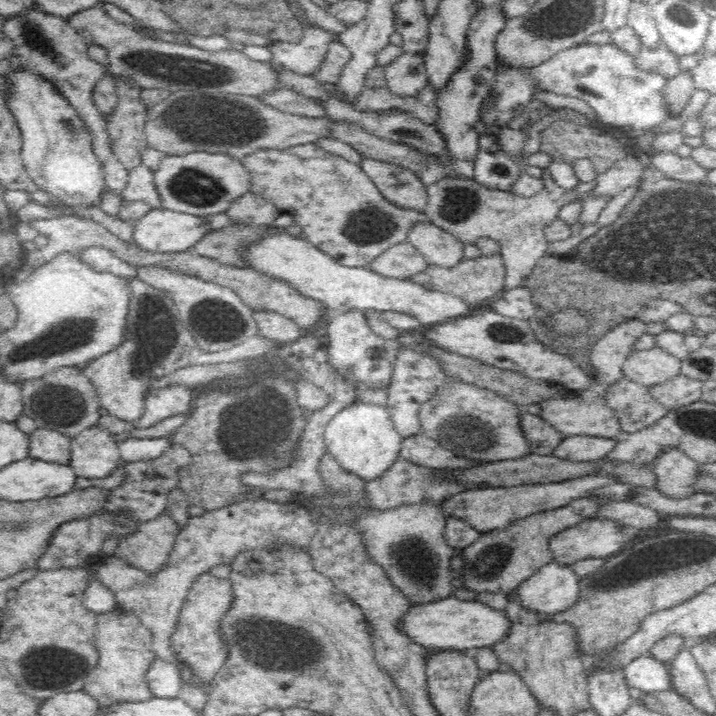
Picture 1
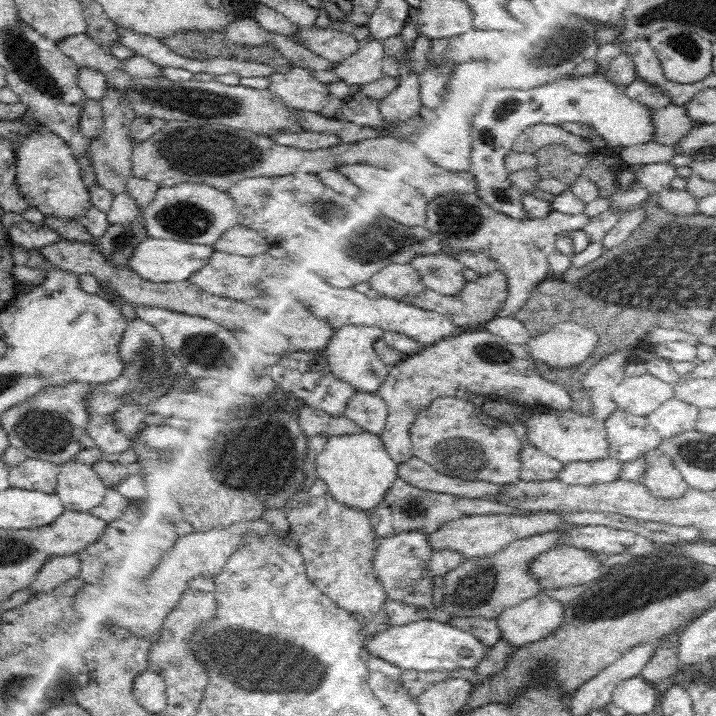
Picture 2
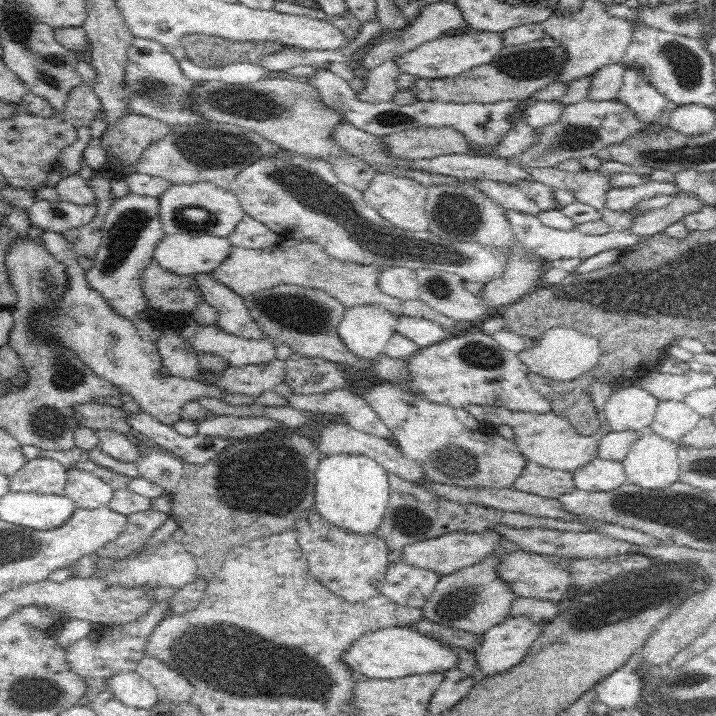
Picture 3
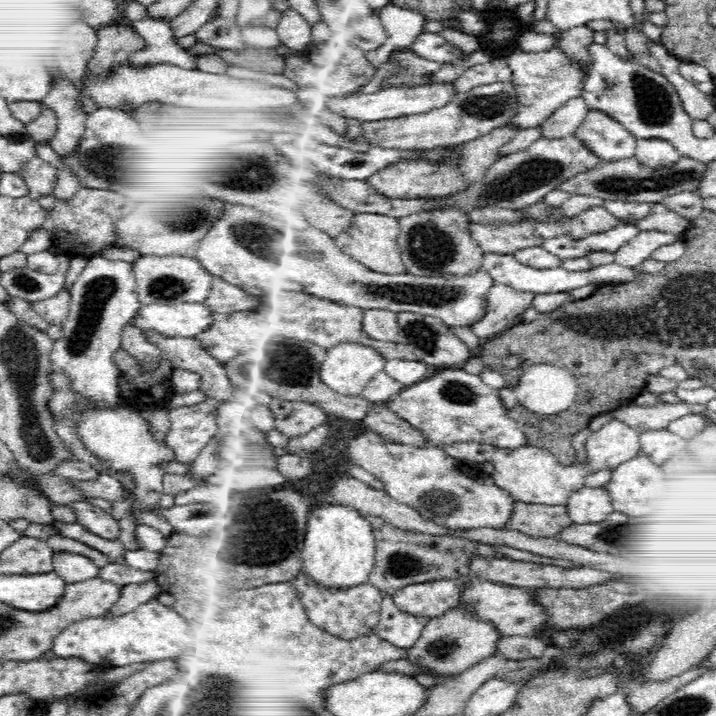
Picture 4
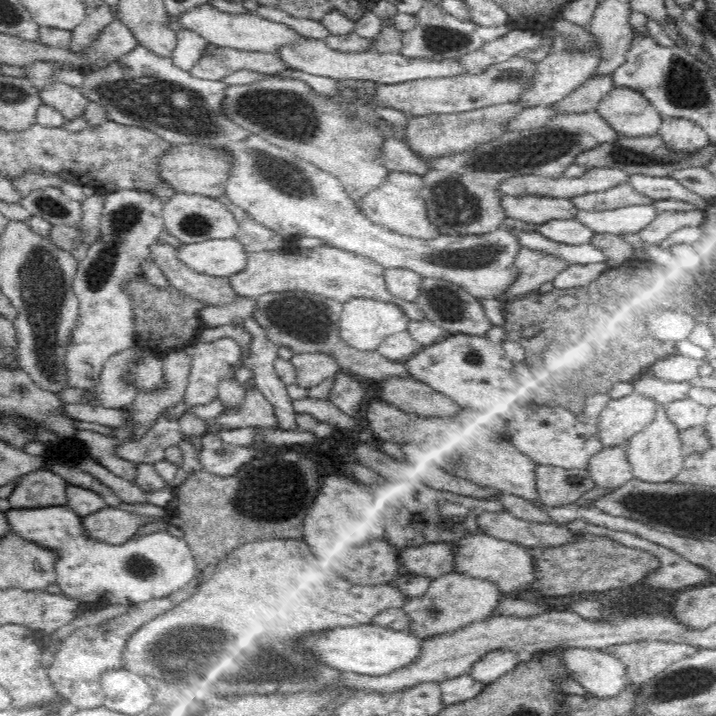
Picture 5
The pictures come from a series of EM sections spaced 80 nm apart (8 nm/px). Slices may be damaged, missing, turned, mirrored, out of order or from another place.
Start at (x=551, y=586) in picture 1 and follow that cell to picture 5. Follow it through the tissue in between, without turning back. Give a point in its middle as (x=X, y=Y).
(x=496, y=663)

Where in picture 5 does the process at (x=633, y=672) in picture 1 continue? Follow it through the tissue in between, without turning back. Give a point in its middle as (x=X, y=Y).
(x=600, y=673)

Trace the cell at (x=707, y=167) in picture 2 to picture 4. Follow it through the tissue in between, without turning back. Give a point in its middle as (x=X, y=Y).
(x=661, y=218)

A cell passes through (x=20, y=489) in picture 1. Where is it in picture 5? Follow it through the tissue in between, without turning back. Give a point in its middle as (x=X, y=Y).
(x=152, y=567)

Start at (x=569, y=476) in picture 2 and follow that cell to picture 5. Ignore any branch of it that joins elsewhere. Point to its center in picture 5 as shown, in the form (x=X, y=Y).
(x=610, y=469)

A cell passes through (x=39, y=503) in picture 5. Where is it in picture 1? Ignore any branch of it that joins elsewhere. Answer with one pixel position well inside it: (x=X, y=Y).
(x=50, y=446)

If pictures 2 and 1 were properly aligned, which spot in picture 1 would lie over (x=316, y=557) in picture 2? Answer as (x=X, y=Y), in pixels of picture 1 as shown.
(x=324, y=537)

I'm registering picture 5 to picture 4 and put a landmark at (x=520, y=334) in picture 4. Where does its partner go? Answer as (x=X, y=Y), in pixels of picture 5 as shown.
(x=539, y=303)

